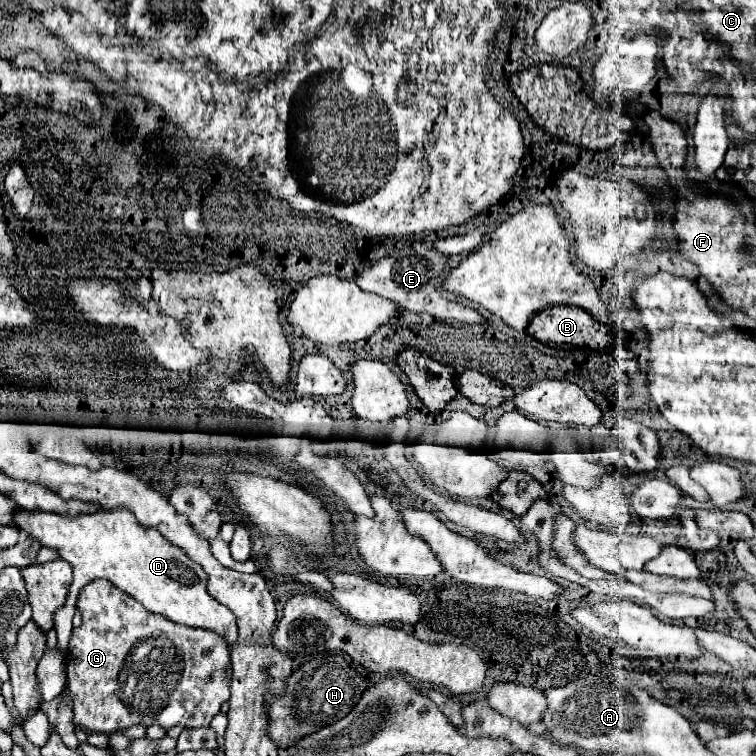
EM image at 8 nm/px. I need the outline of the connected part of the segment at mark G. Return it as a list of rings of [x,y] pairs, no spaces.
[[[95,579],[93,583],[89,583],[77,601],[77,609],[83,613],[83,623],[81,627],[73,629],[71,641],[69,641],[69,649],[67,649],[67,689],[73,697],[73,709],[75,709],[75,725],[83,727],[91,733],[105,733],[105,735],[113,735],[121,729],[133,727],[133,725],[161,725],[163,729],[181,725],[185,729],[193,729],[193,727],[209,727],[211,719],[219,713],[219,707],[229,701],[229,683],[225,679],[225,669],[229,667],[229,645],[227,641],[223,641],[219,635],[205,631],[205,629],[195,629],[195,627],[187,627],[187,625],[177,625],[161,615],[155,615],[151,611],[147,611],[141,603],[137,603],[135,599],[131,599],[127,593],[119,591],[113,583],[105,581],[105,579]]]

